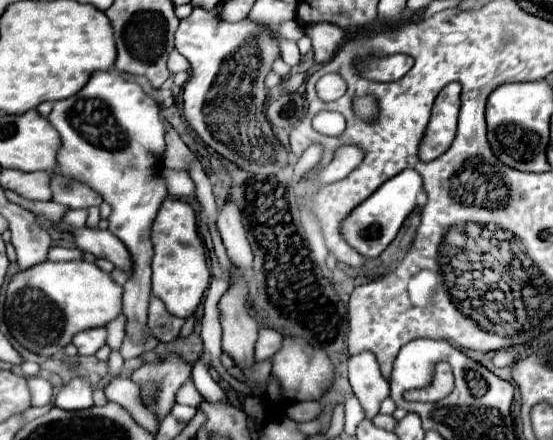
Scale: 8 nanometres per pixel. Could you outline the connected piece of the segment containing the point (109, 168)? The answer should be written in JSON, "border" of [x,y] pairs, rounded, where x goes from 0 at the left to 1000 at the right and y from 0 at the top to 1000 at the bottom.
{"border":[[[170,161],[137,216],[98,234],[87,280],[98,284],[112,316],[105,389],[163,420],[203,466],[195,525],[228,557],[239,589],[239,620],[224,648],[221,689],[221,707],[231,725],[228,757],[253,775],[268,752],[264,707],[275,675],[271,589],[278,575],[271,552],[271,511],[304,443],[297,411],[286,402],[286,380],[253,380],[286,370],[297,348],[300,293],[289,248],[278,225],[260,216],[253,193],[228,184],[217,166]]]}

